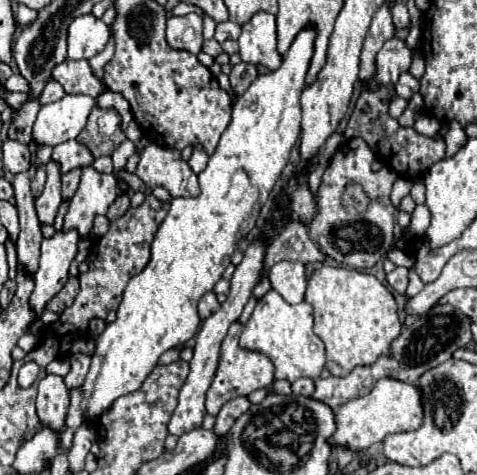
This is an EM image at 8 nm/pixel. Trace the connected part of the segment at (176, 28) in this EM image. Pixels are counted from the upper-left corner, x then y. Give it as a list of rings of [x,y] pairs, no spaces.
[[[197,13],[171,17],[167,21],[167,43],[171,49],[181,49],[197,55],[203,45],[203,19]]]

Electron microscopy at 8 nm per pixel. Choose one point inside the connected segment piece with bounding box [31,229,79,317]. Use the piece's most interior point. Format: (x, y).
(57, 252)

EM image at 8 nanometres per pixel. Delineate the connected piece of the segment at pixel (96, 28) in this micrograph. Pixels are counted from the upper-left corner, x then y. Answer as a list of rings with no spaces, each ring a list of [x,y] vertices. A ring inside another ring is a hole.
[[[93,13],[79,15],[69,25],[69,59],[91,59],[103,51],[111,31]]]

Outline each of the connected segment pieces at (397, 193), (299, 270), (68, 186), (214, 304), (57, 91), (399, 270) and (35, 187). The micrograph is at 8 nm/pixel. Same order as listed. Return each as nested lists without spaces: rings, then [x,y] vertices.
[[[399,177],[399,179],[395,181],[395,185],[393,185],[393,191],[391,191],[391,203],[397,207],[397,205],[401,203],[401,199],[403,199],[405,195],[409,195],[409,189],[411,189],[411,181]]]
[[[279,261],[269,271],[271,287],[291,305],[301,303],[305,295],[305,265],[293,261]]]
[[[73,169],[69,173],[63,175],[63,199],[71,199],[73,193],[77,191],[77,185],[79,185],[79,177],[81,177],[81,169]]]
[[[213,291],[205,293],[205,295],[201,297],[201,301],[199,301],[199,317],[201,317],[201,319],[207,319],[207,317],[213,315],[213,311],[217,311],[217,309],[219,309],[219,301],[217,301],[215,293],[213,293]]]
[[[49,81],[49,83],[45,83],[45,89],[39,95],[39,101],[41,101],[41,105],[45,105],[45,103],[53,103],[53,101],[61,99],[63,95],[65,95],[63,87],[57,81]]]
[[[395,267],[391,271],[391,275],[387,275],[387,281],[391,283],[391,287],[395,291],[399,291],[403,295],[407,289],[407,283],[409,283],[409,269],[407,267]]]
[[[41,165],[41,167],[37,167],[37,173],[35,173],[33,181],[31,181],[31,191],[33,191],[33,195],[35,195],[35,197],[37,197],[37,195],[41,195],[43,185],[45,185],[45,167]]]

